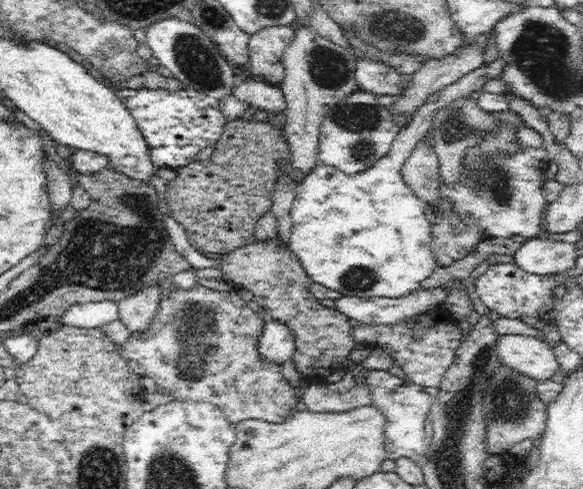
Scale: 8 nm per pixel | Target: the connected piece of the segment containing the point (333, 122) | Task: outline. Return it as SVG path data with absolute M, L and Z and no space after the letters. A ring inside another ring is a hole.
M357 89L325 115L319 132L316 161L336 167L345 175L355 175L389 153L399 130L387 106L380 105L373 92Z

